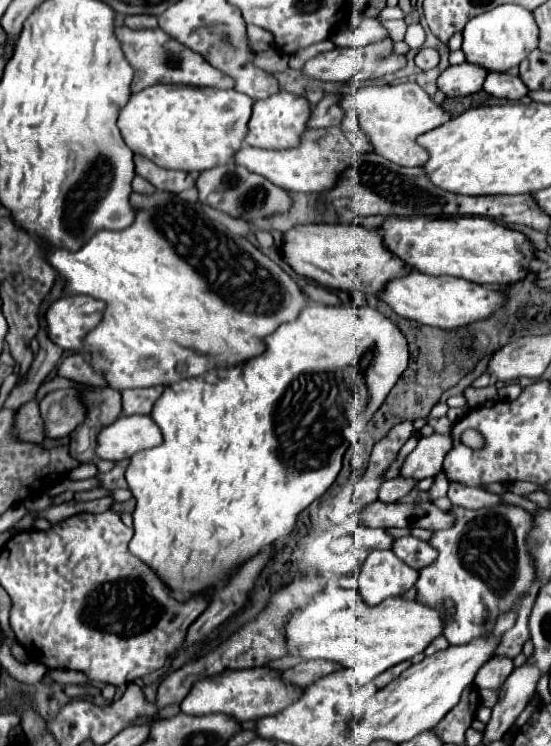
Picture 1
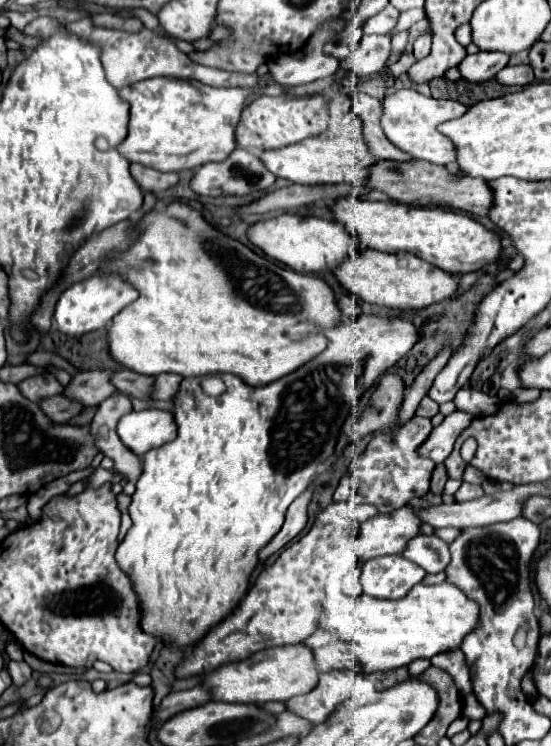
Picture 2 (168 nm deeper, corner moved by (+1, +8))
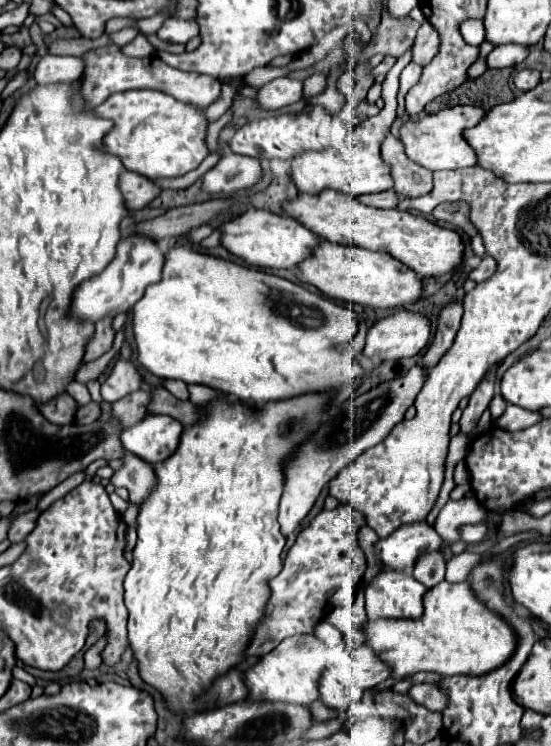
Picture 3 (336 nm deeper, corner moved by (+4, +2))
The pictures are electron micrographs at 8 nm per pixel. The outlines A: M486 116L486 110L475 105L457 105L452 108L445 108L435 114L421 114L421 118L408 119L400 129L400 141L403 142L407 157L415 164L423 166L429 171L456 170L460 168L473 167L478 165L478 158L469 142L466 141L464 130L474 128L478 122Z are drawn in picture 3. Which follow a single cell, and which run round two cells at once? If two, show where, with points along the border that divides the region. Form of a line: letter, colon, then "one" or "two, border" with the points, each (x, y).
A: one

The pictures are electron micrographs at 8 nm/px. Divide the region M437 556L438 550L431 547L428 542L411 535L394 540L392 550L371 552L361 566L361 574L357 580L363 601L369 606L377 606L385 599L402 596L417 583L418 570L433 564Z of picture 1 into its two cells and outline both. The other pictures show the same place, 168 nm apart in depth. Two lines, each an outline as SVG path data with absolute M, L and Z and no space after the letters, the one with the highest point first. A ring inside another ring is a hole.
M411 535L394 540L392 552L407 566L417 571L433 564L438 556L438 550L431 547L428 542Z
M392 550L371 552L359 574L359 592L369 606L400 597L419 579L419 571L407 566Z

